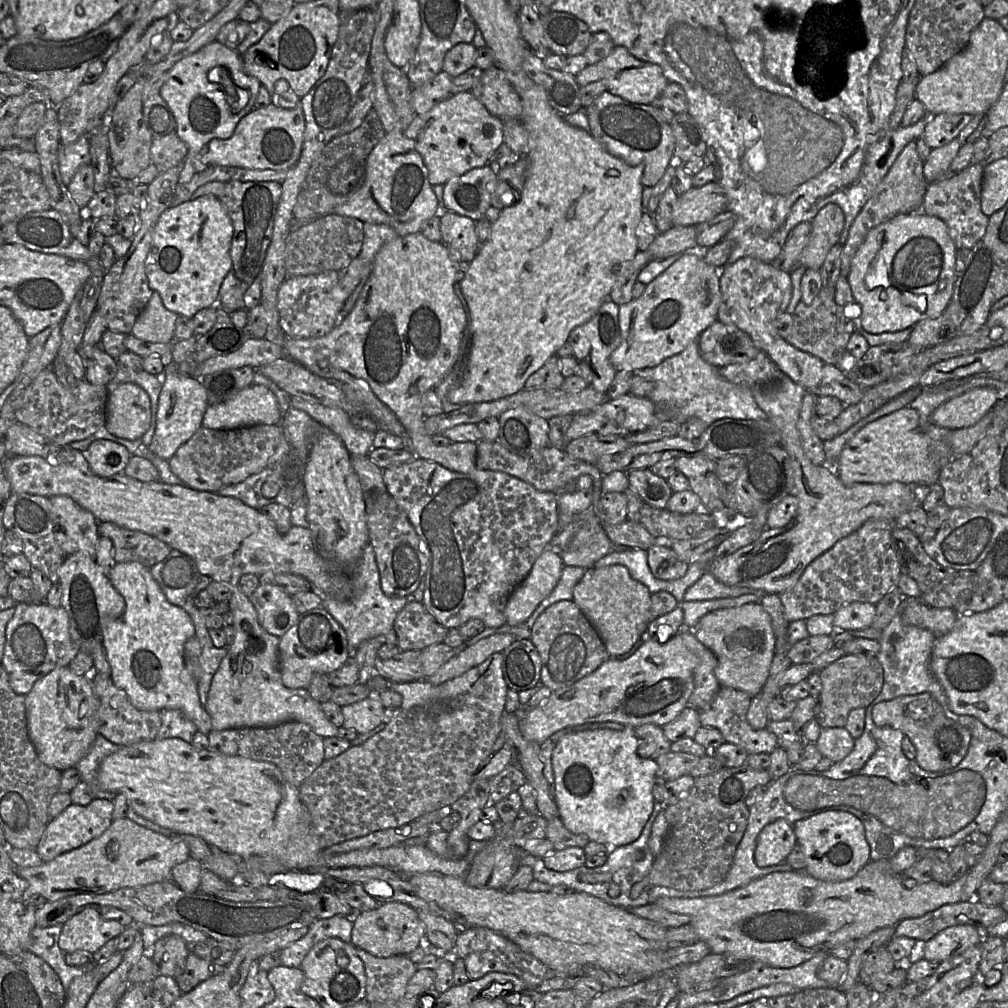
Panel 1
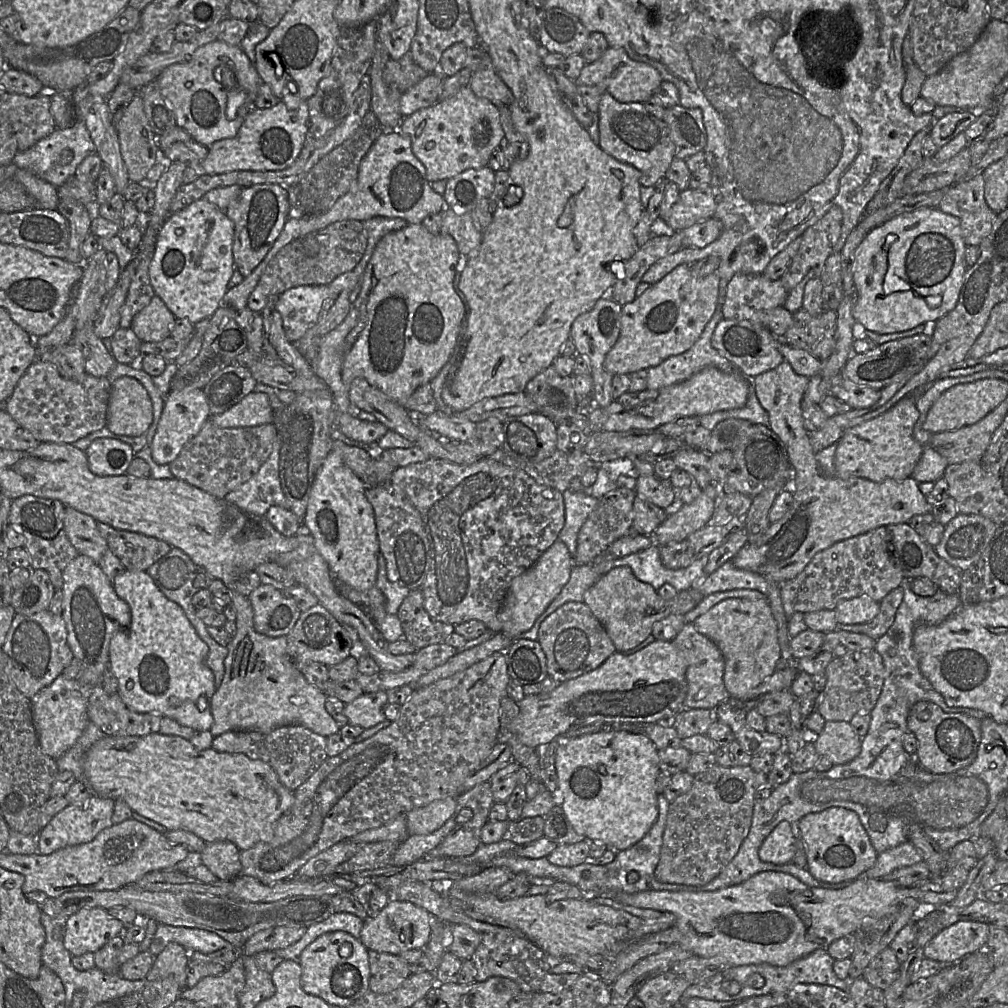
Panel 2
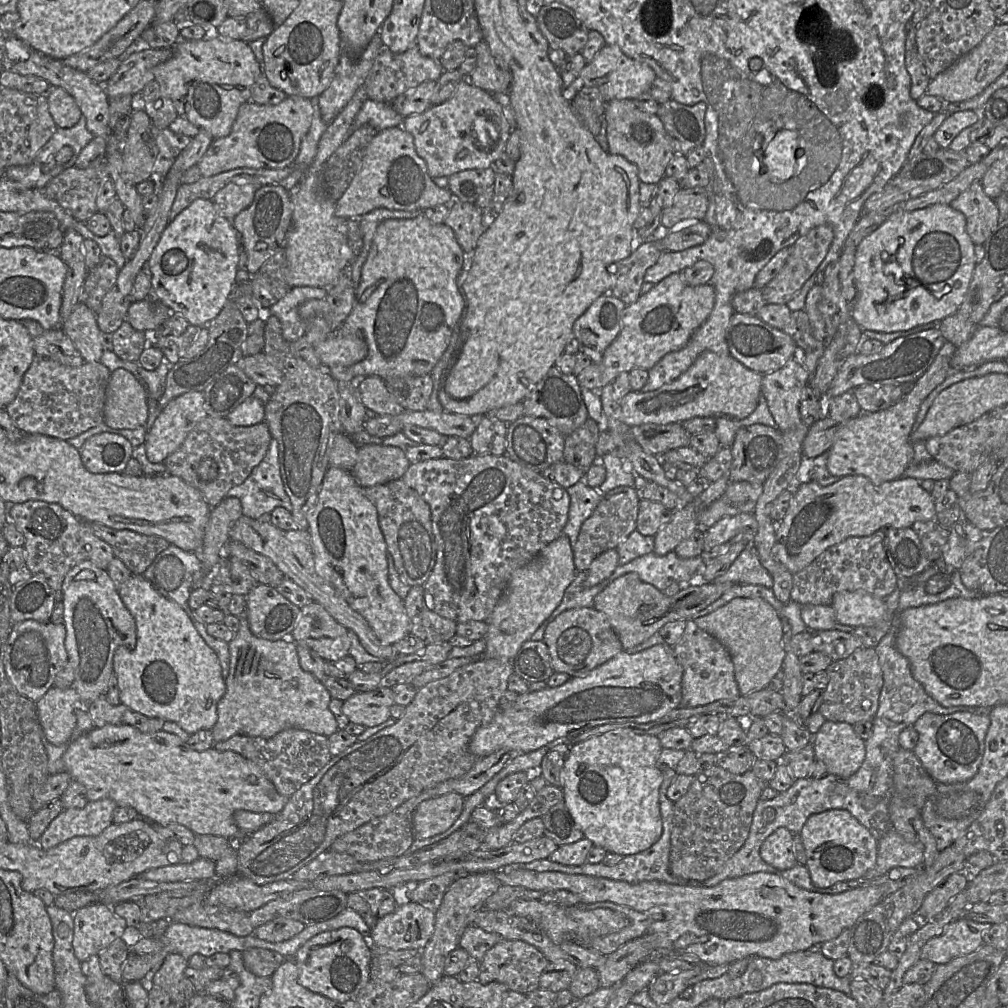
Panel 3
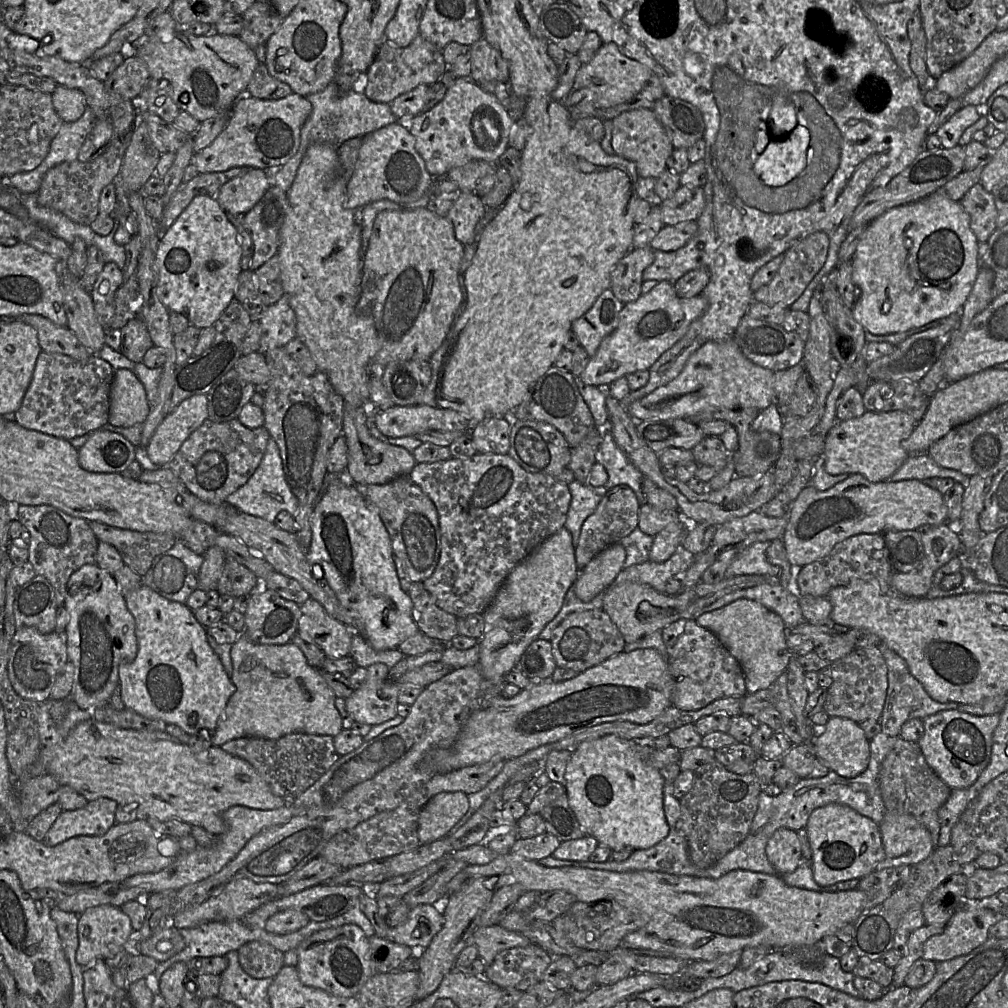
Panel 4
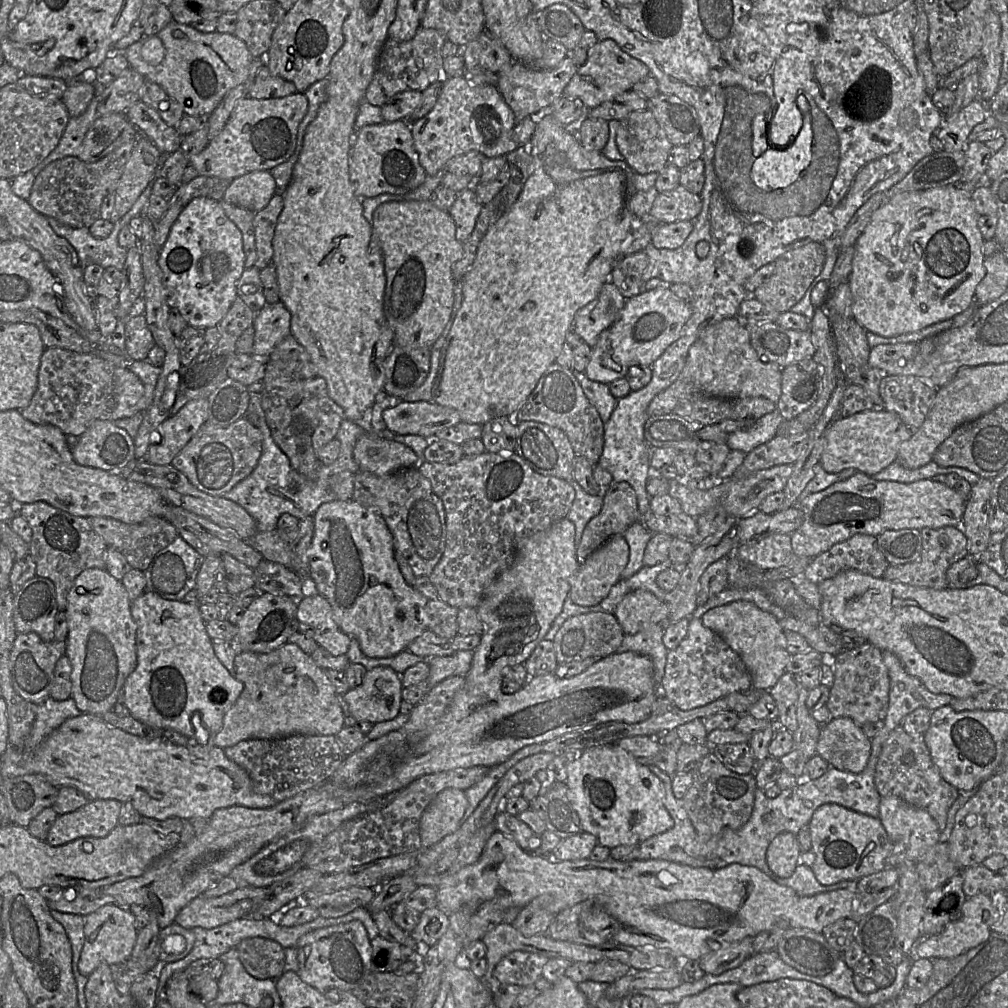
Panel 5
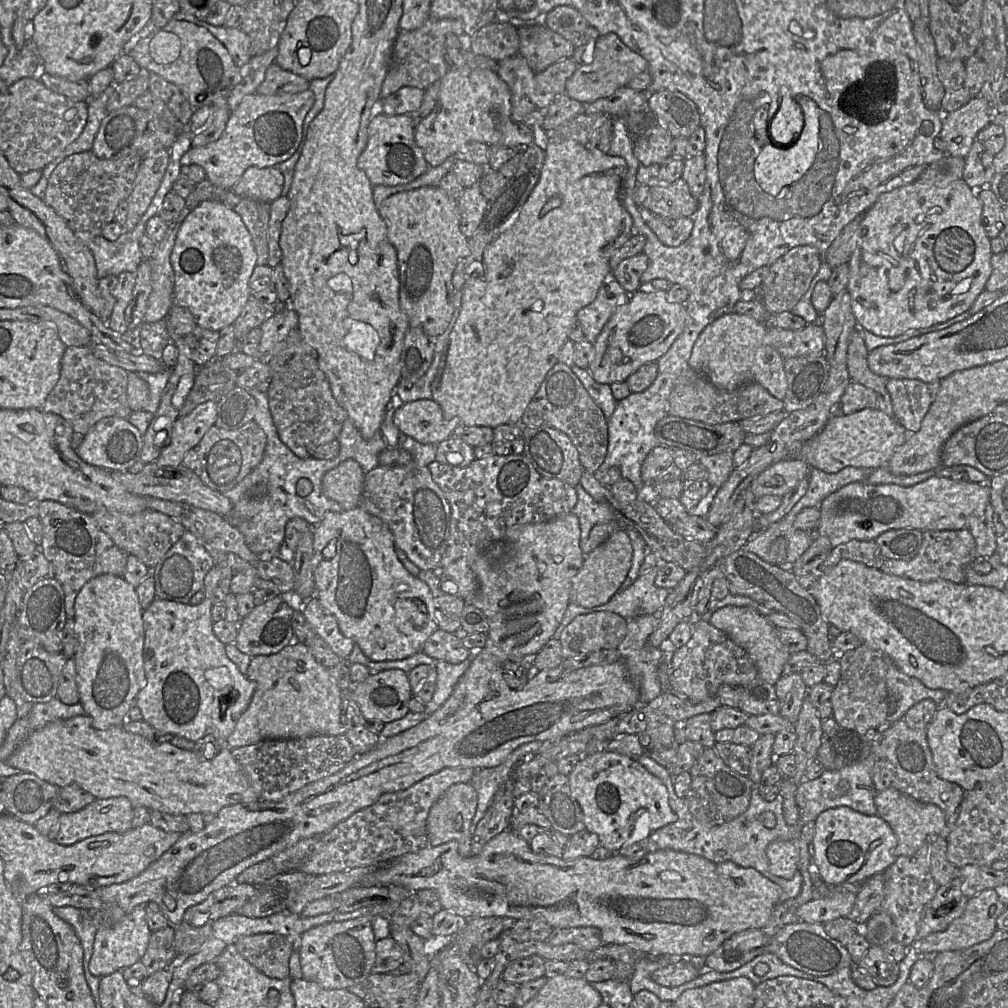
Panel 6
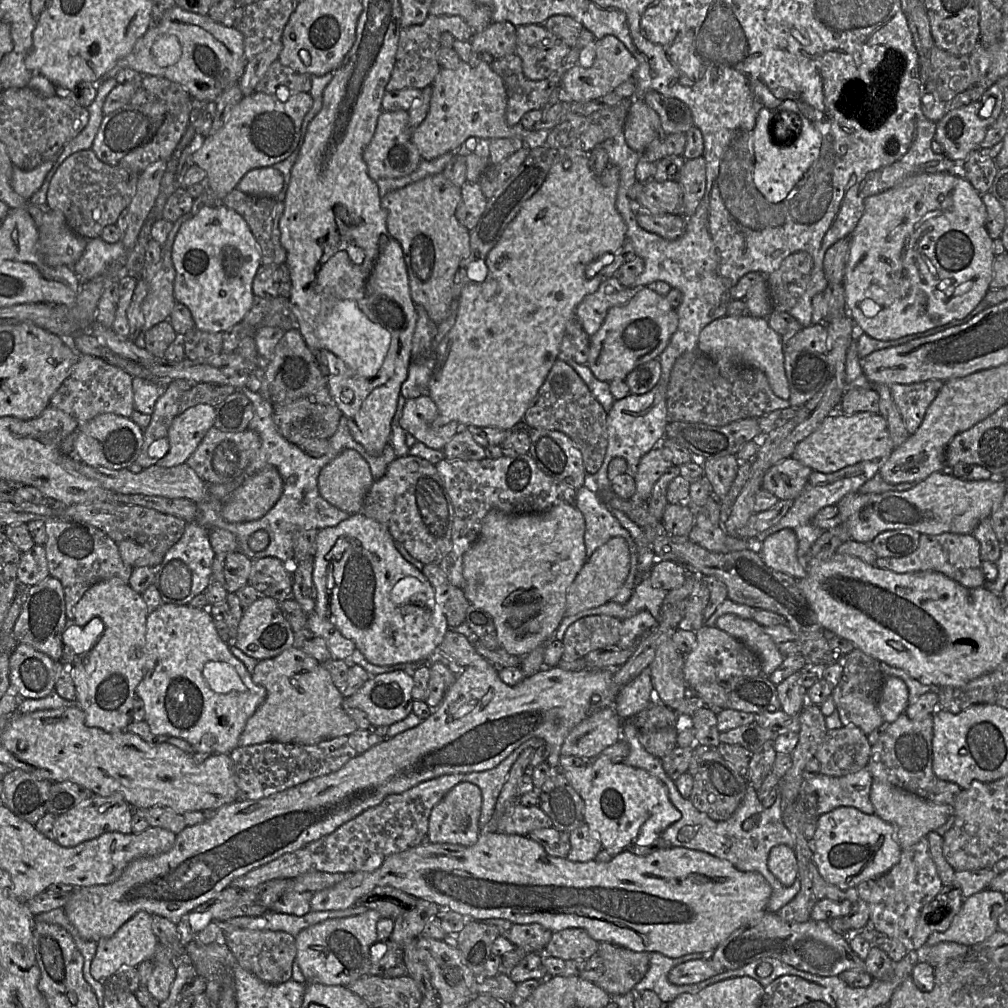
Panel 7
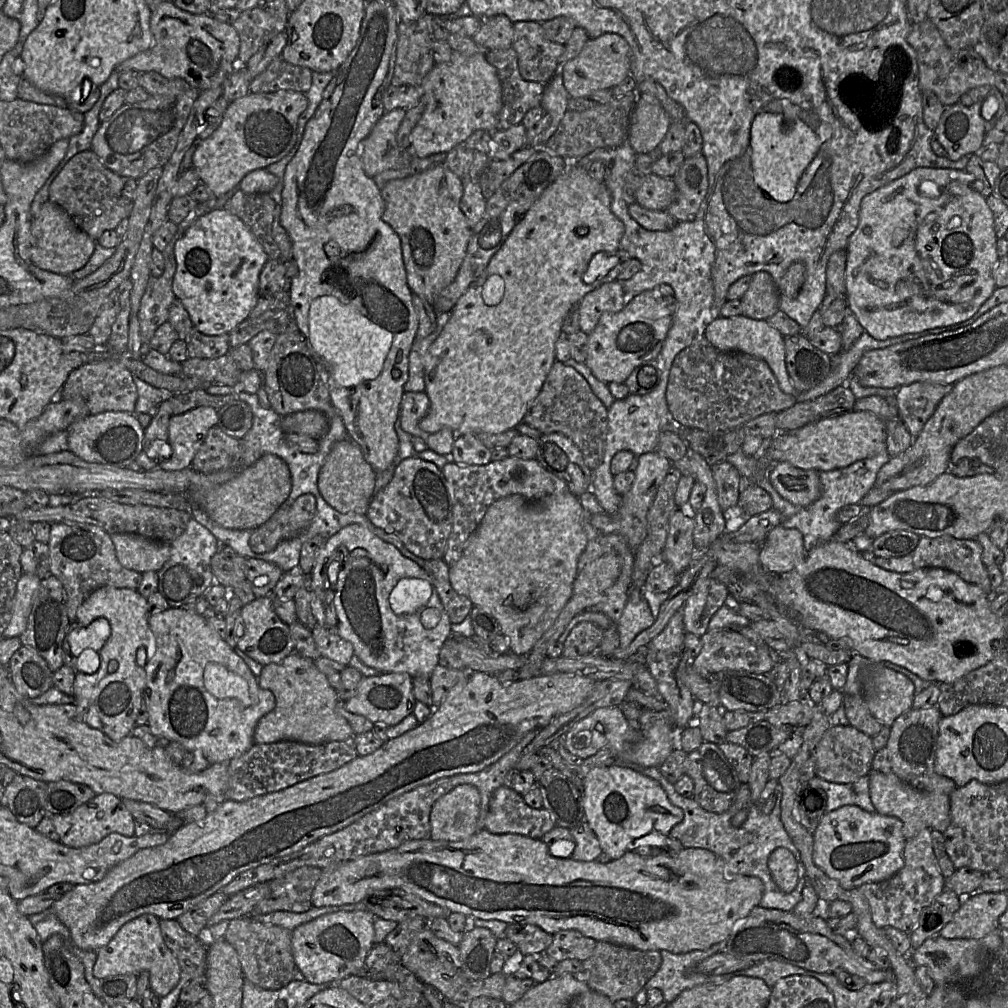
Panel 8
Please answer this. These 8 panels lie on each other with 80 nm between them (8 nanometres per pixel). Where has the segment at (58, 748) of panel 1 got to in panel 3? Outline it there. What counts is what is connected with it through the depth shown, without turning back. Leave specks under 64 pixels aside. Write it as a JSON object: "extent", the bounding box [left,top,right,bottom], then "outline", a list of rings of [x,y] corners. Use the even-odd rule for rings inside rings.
{"extent":[36,687,82,745],"outline":[[[52,687],[36,701],[37,715],[45,739],[53,745],[67,745],[77,724],[76,709],[82,704],[74,688]]]}

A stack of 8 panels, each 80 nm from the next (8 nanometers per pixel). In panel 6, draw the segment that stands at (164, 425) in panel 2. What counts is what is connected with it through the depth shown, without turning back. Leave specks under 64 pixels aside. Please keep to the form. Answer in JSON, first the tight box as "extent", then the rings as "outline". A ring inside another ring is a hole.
{"extent":[155,401,217,466],"outline":[[[207,401],[199,404],[184,417],[173,423],[170,442],[160,450],[155,463],[159,466],[179,466],[185,454],[195,447],[214,425],[217,417],[217,404]]]}

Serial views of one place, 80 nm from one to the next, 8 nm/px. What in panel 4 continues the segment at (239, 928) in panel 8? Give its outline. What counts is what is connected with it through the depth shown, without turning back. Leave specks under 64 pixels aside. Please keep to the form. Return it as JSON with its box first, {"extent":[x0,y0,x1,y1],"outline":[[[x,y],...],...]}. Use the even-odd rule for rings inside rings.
{"extent":[237,942,284,979],"outline":[[[247,942],[237,951],[242,969],[255,979],[274,978],[284,966],[284,953],[266,942]]]}

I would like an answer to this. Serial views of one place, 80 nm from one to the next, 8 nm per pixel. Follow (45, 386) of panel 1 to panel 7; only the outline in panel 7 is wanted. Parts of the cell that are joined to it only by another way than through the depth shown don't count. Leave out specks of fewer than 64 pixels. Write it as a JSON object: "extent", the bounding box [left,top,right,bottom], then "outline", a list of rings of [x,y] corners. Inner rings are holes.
{"extent":[49,355,134,426],"outline":[[[80,355],[52,396],[49,405],[74,417],[79,426],[103,413],[114,413],[129,418],[134,411],[132,378],[123,369],[108,364],[101,358]]]}

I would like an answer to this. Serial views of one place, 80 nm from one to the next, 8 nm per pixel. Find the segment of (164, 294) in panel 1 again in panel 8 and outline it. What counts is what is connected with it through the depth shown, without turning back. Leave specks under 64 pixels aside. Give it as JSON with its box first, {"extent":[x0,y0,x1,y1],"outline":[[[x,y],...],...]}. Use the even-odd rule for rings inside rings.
{"extent":[172,208,268,334],"outline":[[[224,208],[200,216],[175,243],[176,273],[172,289],[202,334],[229,334],[257,304],[259,276],[268,256],[250,228]]]}

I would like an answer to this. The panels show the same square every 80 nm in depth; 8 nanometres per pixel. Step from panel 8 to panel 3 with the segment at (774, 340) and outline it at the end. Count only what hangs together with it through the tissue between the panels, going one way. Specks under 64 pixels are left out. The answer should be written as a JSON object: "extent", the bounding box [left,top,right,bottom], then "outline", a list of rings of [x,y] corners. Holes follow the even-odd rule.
{"extent":[621,351,763,427],"outline":[[[711,351],[701,353],[692,366],[673,382],[650,392],[631,391],[624,396],[621,407],[621,421],[629,427],[643,424],[683,423],[696,417],[733,417],[742,419],[748,417],[757,407],[761,397],[761,381],[763,375],[745,367],[733,356],[720,356]]]}

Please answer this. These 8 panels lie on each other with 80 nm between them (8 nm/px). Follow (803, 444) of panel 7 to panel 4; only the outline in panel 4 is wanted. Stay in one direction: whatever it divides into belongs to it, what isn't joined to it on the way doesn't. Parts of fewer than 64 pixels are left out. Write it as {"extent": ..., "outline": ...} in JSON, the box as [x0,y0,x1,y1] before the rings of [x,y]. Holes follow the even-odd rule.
{"extent":[824,411,917,483],"outline":[[[867,411],[856,418],[837,421],[826,436],[824,469],[830,475],[859,473],[873,483],[888,480],[906,461],[909,454],[902,442],[912,434],[917,421],[907,412]]]}

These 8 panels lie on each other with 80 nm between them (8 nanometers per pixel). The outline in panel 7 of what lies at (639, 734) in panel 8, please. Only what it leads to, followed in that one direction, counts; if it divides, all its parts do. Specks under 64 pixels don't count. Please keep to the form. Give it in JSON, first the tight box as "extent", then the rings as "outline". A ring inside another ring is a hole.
{"extent":[561,707,623,759],"outline":[[[614,707],[598,710],[578,724],[566,737],[561,754],[564,756],[579,756],[594,759],[607,747],[622,739],[623,720],[618,716]]]}

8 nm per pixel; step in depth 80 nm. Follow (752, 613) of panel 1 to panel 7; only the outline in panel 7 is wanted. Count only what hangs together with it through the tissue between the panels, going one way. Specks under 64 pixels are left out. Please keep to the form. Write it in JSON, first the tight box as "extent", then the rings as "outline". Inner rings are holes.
{"extent":[715,614,785,677],"outline":[[[724,614],[720,616],[715,627],[727,632],[731,636],[743,642],[759,658],[763,675],[769,677],[783,662],[785,656],[779,651],[772,638],[763,630],[763,626],[753,619],[743,619],[735,614]]]}

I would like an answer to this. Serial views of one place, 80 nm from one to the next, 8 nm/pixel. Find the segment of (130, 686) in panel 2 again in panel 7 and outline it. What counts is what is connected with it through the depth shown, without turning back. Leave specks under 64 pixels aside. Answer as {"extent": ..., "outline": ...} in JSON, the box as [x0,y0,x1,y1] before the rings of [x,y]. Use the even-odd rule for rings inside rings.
{"extent":[136,603,267,754],"outline":[[[162,603],[151,611],[146,621],[146,674],[136,689],[145,707],[145,721],[155,736],[182,738],[192,745],[205,734],[214,735],[214,753],[230,754],[239,747],[247,720],[264,702],[267,691],[253,682],[246,666],[230,651],[230,645],[218,635],[209,608]]]}

